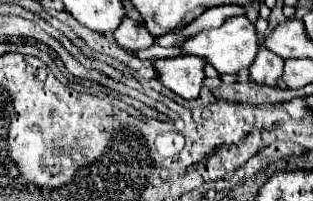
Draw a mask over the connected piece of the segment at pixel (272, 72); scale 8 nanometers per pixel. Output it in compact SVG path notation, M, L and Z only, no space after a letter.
M259 48L259 54L255 56L255 62L249 66L249 76L253 82L275 86L277 80L283 74L283 58L277 54L271 54L267 48Z

